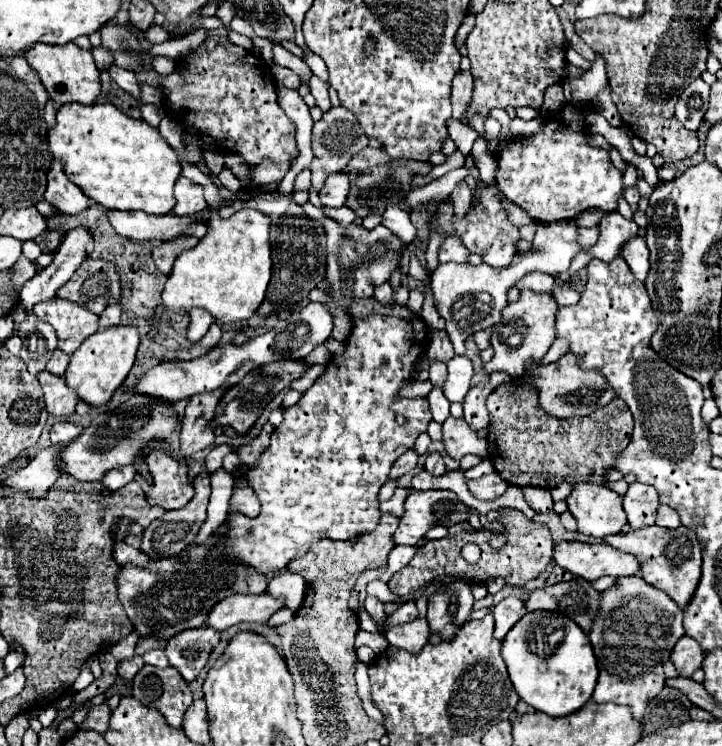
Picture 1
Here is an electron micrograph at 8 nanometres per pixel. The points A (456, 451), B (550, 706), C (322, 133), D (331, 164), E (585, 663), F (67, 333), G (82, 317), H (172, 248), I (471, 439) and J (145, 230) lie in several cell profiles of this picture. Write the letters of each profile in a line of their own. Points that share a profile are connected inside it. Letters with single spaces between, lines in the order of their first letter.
A I
B E
C D
F G
H
J

